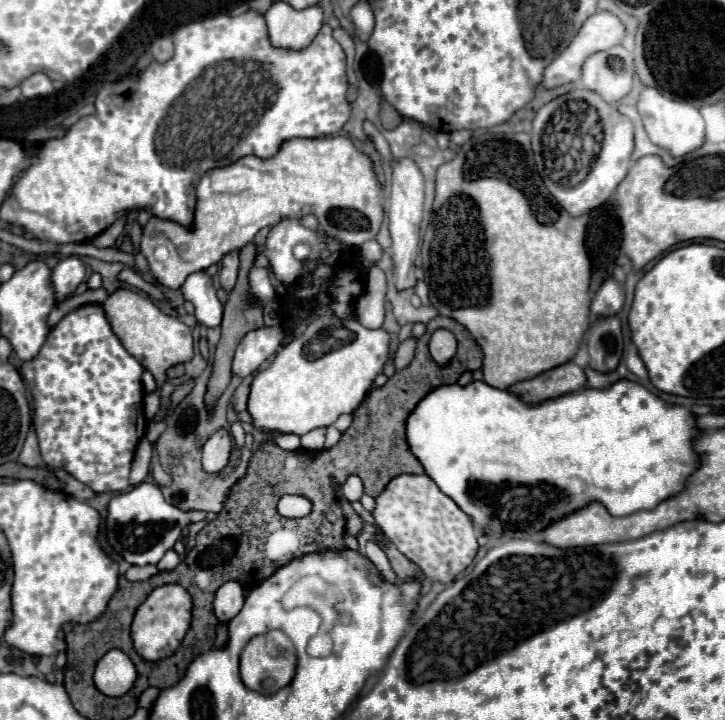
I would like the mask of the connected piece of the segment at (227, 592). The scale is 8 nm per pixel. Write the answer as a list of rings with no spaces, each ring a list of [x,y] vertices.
[[[228,580],[224,582],[218,590],[216,590],[216,598],[214,598],[214,612],[218,616],[218,620],[228,622],[232,616],[236,616],[240,612],[244,604],[244,596],[242,596],[242,586],[236,580]]]

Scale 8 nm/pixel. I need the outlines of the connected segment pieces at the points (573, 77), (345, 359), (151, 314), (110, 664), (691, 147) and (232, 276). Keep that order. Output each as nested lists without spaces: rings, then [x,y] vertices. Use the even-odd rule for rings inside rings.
[[[596,12],[594,16],[590,16],[582,24],[582,28],[572,38],[572,42],[546,66],[542,82],[540,82],[540,88],[556,88],[556,86],[562,86],[562,84],[578,82],[580,80],[580,66],[584,64],[584,58],[588,58],[588,54],[594,54],[594,52],[600,52],[600,50],[608,50],[608,48],[620,44],[622,36],[624,36],[624,26],[622,26],[622,22],[614,14],[610,14],[610,12]]]
[[[324,304],[318,306],[318,308],[314,310],[314,314],[312,314],[308,326],[306,326],[304,334],[302,334],[300,338],[290,340],[290,342],[276,354],[274,362],[272,362],[266,370],[260,370],[260,372],[254,376],[252,386],[250,386],[250,396],[248,396],[248,412],[250,412],[250,416],[252,416],[252,426],[254,426],[258,432],[264,432],[264,434],[296,434],[296,436],[304,436],[306,432],[310,432],[310,430],[314,430],[314,428],[318,428],[318,426],[330,426],[330,424],[334,424],[334,420],[336,420],[340,414],[346,414],[346,412],[352,414],[352,412],[360,406],[360,402],[364,400],[364,396],[366,396],[366,392],[368,392],[372,380],[376,378],[376,374],[380,374],[380,370],[382,370],[382,366],[384,366],[386,358],[388,358],[388,344],[390,344],[390,336],[388,336],[388,332],[384,332],[382,328],[378,328],[378,330],[364,328],[356,318],[350,318],[350,320],[348,320],[348,318],[338,318],[328,306],[324,306]]]
[[[120,288],[108,296],[102,304],[108,320],[112,322],[114,334],[120,338],[124,348],[146,368],[152,372],[156,384],[160,386],[166,380],[166,370],[176,364],[184,364],[194,356],[194,340],[192,330],[178,318],[164,314],[150,298],[144,298],[128,288]]]
[[[110,650],[94,672],[96,688],[106,696],[124,696],[136,680],[136,668],[122,650]]]
[[[642,88],[642,94],[640,94],[640,100],[636,106],[638,106],[638,112],[642,116],[642,122],[644,122],[644,128],[650,136],[650,140],[656,146],[668,150],[672,158],[680,158],[684,154],[690,154],[704,144],[704,138],[706,138],[704,120],[700,116],[700,110],[694,108],[692,104],[670,100],[654,88]]]
[[[238,250],[228,252],[228,254],[220,260],[218,278],[220,278],[220,286],[222,286],[226,292],[232,292],[234,286],[236,286],[238,268],[240,268],[240,252],[238,252]]]

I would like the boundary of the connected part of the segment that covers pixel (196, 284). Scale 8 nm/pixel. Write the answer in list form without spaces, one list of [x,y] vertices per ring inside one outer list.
[[[204,272],[190,274],[182,284],[182,294],[196,308],[196,320],[206,328],[218,328],[222,324],[224,306],[216,298],[212,278]]]

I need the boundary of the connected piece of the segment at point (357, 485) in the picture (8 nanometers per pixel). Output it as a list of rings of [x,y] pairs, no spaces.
[[[352,474],[344,484],[342,484],[342,492],[344,492],[344,498],[348,502],[354,502],[354,500],[360,500],[360,496],[364,494],[364,486],[362,486],[362,480]]]

